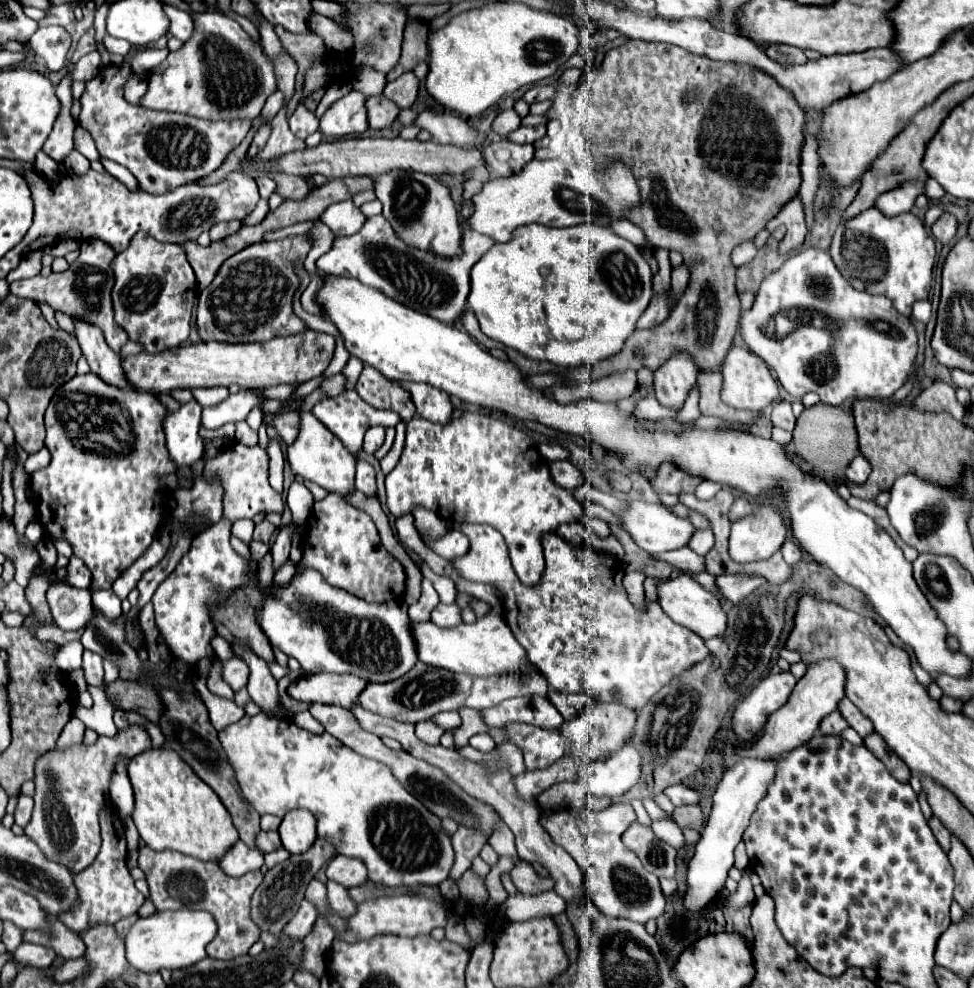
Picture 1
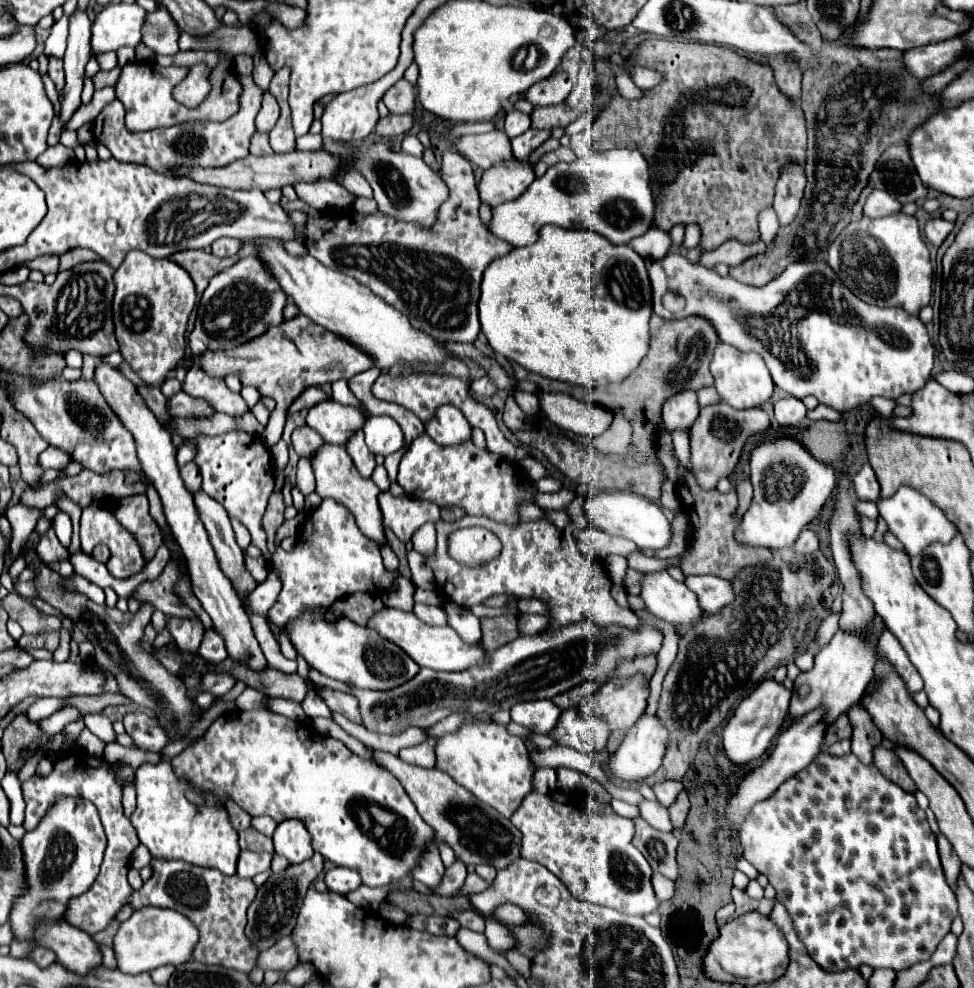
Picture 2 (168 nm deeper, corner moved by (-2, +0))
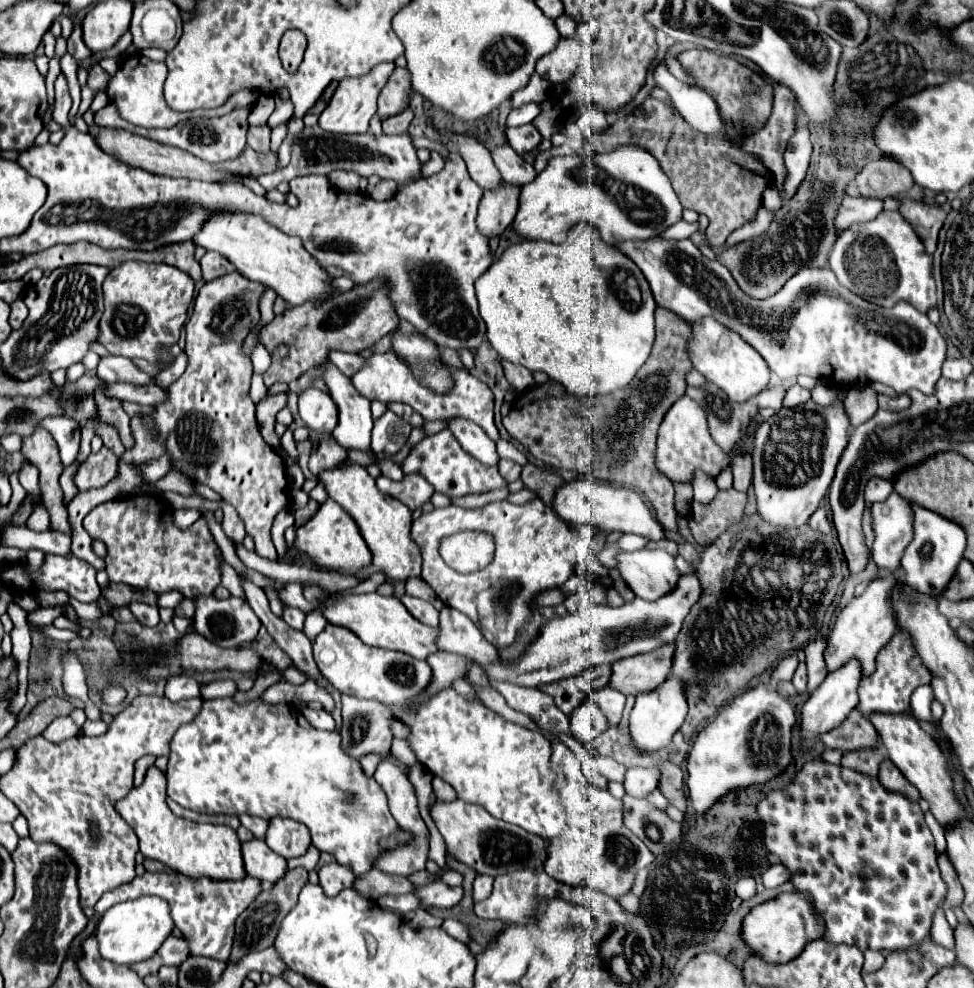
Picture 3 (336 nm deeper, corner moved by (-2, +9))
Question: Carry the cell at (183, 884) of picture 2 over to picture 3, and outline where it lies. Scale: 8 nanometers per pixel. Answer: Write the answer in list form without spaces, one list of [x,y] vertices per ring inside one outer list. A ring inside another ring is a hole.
[[[145,872],[143,876],[137,876],[135,880],[131,880],[129,884],[123,884],[117,890],[101,896],[101,900],[95,906],[95,916],[89,920],[85,930],[81,934],[77,934],[77,938],[73,938],[71,952],[75,956],[81,956],[81,942],[93,934],[95,922],[111,906],[115,906],[119,902],[135,900],[135,898],[145,896],[145,894],[151,894],[151,896],[163,898],[169,904],[175,928],[179,928],[185,934],[191,954],[211,956],[215,960],[227,962],[229,952],[231,952],[231,944],[233,944],[233,936],[235,936],[235,920],[257,898],[259,892],[261,892],[261,882],[257,878],[251,878],[251,876],[247,876],[243,880],[237,880],[237,882],[215,882],[215,880],[209,880],[209,878],[193,880],[193,878],[187,878],[183,874],[171,876],[171,874],[165,874],[165,872],[161,872],[161,874]]]

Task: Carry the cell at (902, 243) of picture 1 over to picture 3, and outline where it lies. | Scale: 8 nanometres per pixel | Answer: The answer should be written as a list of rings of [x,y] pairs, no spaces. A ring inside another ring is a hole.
[[[881,212],[875,220],[853,224],[845,230],[829,254],[829,266],[841,286],[877,306],[889,308],[905,300],[923,314],[937,306],[933,258],[925,252],[923,242],[899,212]]]

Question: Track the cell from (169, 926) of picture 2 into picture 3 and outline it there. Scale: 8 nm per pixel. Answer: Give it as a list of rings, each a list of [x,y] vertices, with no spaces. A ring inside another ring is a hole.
[[[141,896],[137,900],[109,908],[99,920],[93,936],[97,938],[99,954],[105,960],[111,960],[115,964],[135,964],[149,960],[159,950],[163,940],[171,934],[171,930],[173,920],[169,914],[169,904],[157,896]]]

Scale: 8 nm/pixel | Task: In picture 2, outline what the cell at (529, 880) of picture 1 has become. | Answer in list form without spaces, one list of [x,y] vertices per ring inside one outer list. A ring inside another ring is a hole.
[[[471,873],[469,877],[467,877],[467,881],[465,881],[465,893],[481,893],[481,891],[485,891],[487,887],[491,887],[493,883],[491,881],[485,881],[485,879],[481,879],[477,873]]]

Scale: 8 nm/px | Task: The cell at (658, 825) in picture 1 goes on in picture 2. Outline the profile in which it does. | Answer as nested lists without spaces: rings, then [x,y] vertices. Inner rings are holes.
[[[641,801],[639,803],[639,809],[641,809],[641,817],[647,821],[647,823],[651,823],[655,829],[659,829],[659,831],[665,831],[665,833],[669,833],[671,829],[673,829],[673,825],[671,825],[671,821],[669,821],[669,813],[667,813],[667,809],[661,805],[661,803],[657,803],[657,801]]]

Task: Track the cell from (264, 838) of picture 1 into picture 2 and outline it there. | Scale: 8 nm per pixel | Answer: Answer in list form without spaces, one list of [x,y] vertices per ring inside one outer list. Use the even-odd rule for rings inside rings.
[[[249,827],[239,833],[239,847],[249,851],[267,851],[273,853],[273,841],[267,835],[261,835],[257,829]]]

